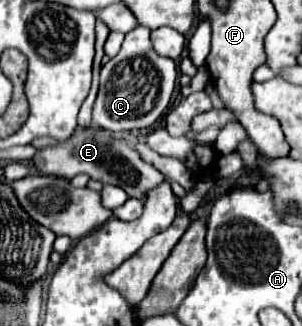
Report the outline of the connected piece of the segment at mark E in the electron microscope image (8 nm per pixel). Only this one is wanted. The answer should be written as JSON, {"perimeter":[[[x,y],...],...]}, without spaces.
{"perimeter":[[[79,127],[67,141],[59,143],[57,147],[37,151],[33,165],[43,175],[57,175],[65,179],[73,179],[77,173],[87,173],[91,179],[101,179],[103,183],[125,189],[127,195],[135,199],[145,199],[147,191],[159,187],[159,183],[165,181],[165,175],[159,173],[153,165],[145,163],[125,139],[119,139],[111,131],[103,131],[99,127]]]}

